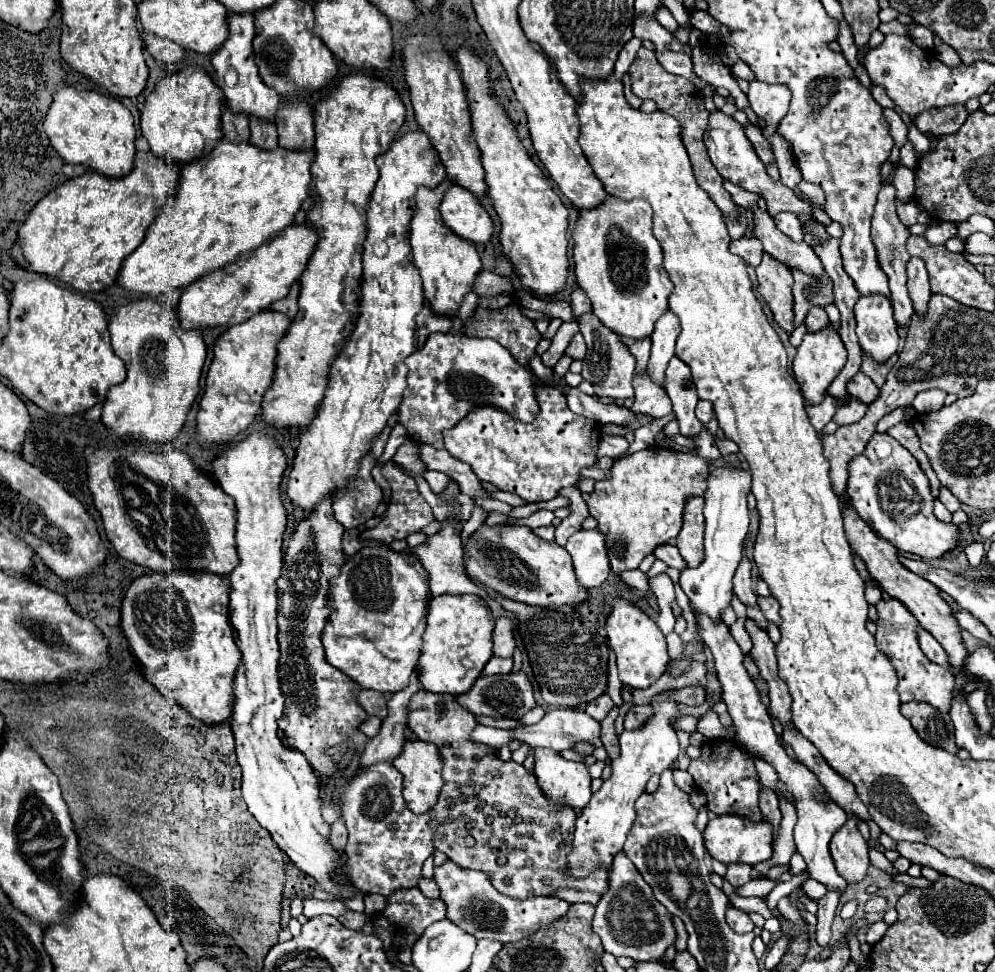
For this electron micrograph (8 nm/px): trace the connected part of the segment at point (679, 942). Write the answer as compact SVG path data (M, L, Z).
M671 916L671 922L677 930L677 940L675 940L675 948L681 952L681 950L687 950L687 930L683 926L683 922L677 918L677 916Z

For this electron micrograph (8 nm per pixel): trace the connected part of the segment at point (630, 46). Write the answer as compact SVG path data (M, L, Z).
M633 36L633 38L623 46L623 50L619 52L619 58L617 58L617 62L615 62L615 74L619 76L619 80L621 80L623 74L629 70L629 66L631 66L631 62L635 60L635 54L637 54L639 48L641 48L641 40Z

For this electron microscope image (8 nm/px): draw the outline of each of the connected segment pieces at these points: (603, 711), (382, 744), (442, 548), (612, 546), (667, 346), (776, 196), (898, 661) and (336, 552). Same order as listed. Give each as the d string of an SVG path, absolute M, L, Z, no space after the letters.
M605 692L605 694L601 694L599 698L595 698L593 702L589 702L587 708L585 708L585 712L589 712L589 716L593 716L595 720L601 722L601 720L611 712L611 708L613 708L613 700L611 700L609 694Z
M413 670L409 684L395 692L391 696L391 700L387 702L387 716L383 718L381 730L377 736L373 736L369 740L369 744L365 746L365 752L361 756L361 768L375 764L375 762L385 762L385 760L393 760L399 752L401 752L401 744L405 744L405 726L407 726L407 712L409 712L409 702L413 698L413 694L417 694L421 690L419 686L419 672Z
M451 518L441 522L439 532L429 536L423 544L411 548L411 552L419 558L423 568L429 574L429 590L431 596L443 596L443 594L477 594L481 598L487 598L487 592L479 588L473 580L467 578L463 568L463 546L461 546L461 532L459 526L463 526L463 520Z
M651 446L641 452L633 452L619 458L611 468L611 478L595 482L595 490L589 494L587 506L589 514L597 520L599 532L605 534L607 554L613 572L635 570L647 554L651 554L657 546L667 544L679 534L685 500L693 494L705 492L705 472L709 472L709 464L705 464L705 460L697 460L697 456L693 454L677 452L673 448Z
M667 310L655 322L655 330L651 334L653 348L651 348L651 358L649 358L649 366L647 366L653 380L657 380L661 386L665 384L663 374L667 368L667 362L675 356L675 340L679 334L681 334L681 324L679 324L677 314Z
M713 112L709 116L709 128L705 132L705 146L707 146L707 152L709 152L709 158L713 162L713 166L719 170L719 174L737 184L739 188L743 190L749 190L749 192L757 192L765 198L767 202L767 212L771 216L775 216L777 212L783 212L783 210L789 210L789 212L795 212L795 214L805 214L805 216L813 216L811 212L811 204L801 200L793 190L785 188L781 182L773 182L767 172L765 172L765 164L757 158L757 152L753 152L753 144L749 144L745 132L743 132L743 126L739 122L735 122L731 116L725 116L723 112Z
M895 598L879 600L877 602L877 612L879 612L877 632L875 632L877 648L889 658L889 662L897 670L897 680L899 680L897 692L901 696L901 702L911 702L911 700L927 702L933 708L937 708L941 712L947 712L949 704L951 704L951 692L953 692L953 672L929 662L927 656L921 652L921 648L919 648L919 628L921 628L921 624L907 610L907 606L901 604Z
M325 496L291 534L283 570L277 580L277 624L281 648L279 670L283 682L281 688L287 698L285 716L281 716L279 728L285 732L285 744L305 754L307 762L321 776L333 776L337 772L337 764L325 756L325 750L347 740L349 732L367 718L367 712L355 700L355 692L361 688L325 660L321 644L321 632L329 618L329 580L337 576L345 562L345 554L341 550L343 530L345 528L335 520L329 496Z

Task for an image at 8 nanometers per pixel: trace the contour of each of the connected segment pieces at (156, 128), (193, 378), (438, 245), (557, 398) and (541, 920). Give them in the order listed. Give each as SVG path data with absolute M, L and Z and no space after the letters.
M185 66L159 80L141 110L141 132L149 142L149 150L173 164L185 164L205 156L223 136L219 120L221 106L223 92L201 66Z
M127 300L113 310L109 318L109 334L111 334L115 354L125 362L127 378L125 382L117 384L117 388L109 388L107 400L103 404L103 414L101 414L103 424L115 436L133 436L133 438L143 438L147 442L171 444L177 438L185 422L185 416L199 394L201 368L207 356L201 332L183 330L179 324L177 312L173 312L171 308L165 308L161 302Z
M445 178L435 188L429 188L429 186L417 188L417 194L415 194L417 206L415 206L415 214L411 220L411 234L409 234L409 242L413 248L413 262L419 268L419 274L423 278L425 298L429 300L433 312L447 314L447 316L455 316L463 296L471 292L471 284L477 272L481 270L481 260L475 246L465 238L453 234L453 230L447 228L441 218L439 204L451 186L455 186L455 182Z
M539 384L535 390L535 398L539 402L539 414L531 424L513 420L511 414L497 406L479 406L473 408L463 420L459 420L453 428L443 432L445 438L445 450L451 456L457 456L457 460L467 462L473 472L479 476L481 482L491 482L499 490L519 494L527 502L539 502L539 500L551 500L557 496L561 488L573 486L579 478L579 470L585 466L595 464L597 460L597 448L599 448L599 424L595 420L589 420L581 414L575 414L567 406L567 398L561 390Z
M447 860L443 866L435 868L435 880L441 890L441 898L445 898L445 904L449 908L449 920L453 920L459 928L465 928L465 932L473 934L475 938L489 938L497 942L517 942L531 934L535 934L539 928L547 928L555 920L567 914L569 902L559 898L529 898L529 900L513 900L509 896L503 896L497 892L483 872L477 870L465 870L451 860Z

